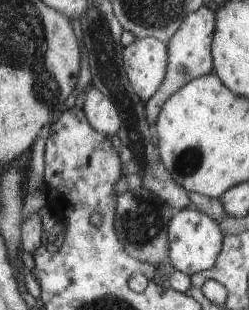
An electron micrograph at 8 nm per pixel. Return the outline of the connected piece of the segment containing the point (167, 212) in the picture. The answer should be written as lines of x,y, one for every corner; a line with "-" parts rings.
148,189
130,190
121,193
116,200
116,235
124,245
126,253
142,263
159,266
169,259
169,225
172,221
172,209
157,195

